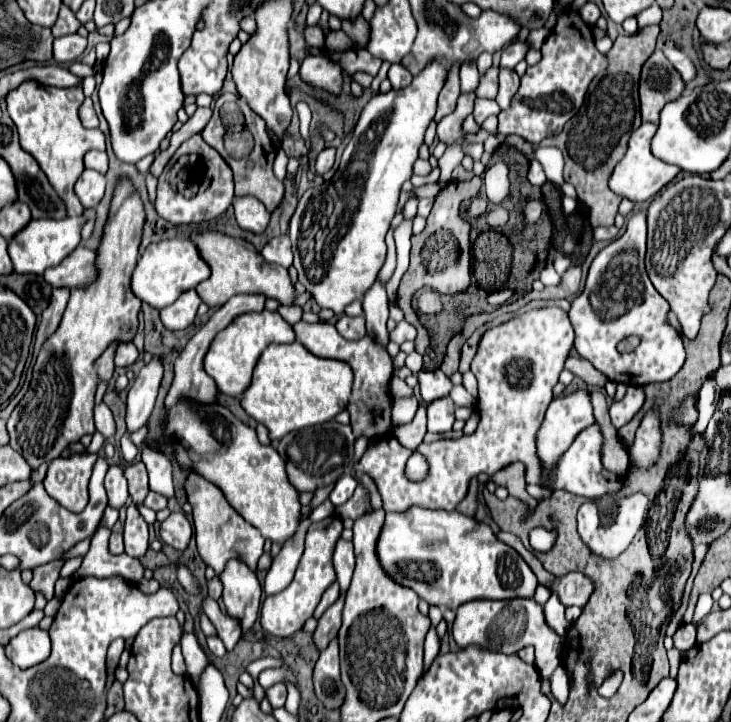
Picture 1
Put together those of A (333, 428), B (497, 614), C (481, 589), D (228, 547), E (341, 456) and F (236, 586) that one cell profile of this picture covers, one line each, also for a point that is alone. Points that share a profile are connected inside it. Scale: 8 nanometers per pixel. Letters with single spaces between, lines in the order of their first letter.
A E
B
C
D
F

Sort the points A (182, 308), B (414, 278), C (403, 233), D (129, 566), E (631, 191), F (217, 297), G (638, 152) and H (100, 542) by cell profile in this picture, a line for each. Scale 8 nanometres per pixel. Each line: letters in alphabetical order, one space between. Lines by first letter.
A
B
C
D H
E G
F

